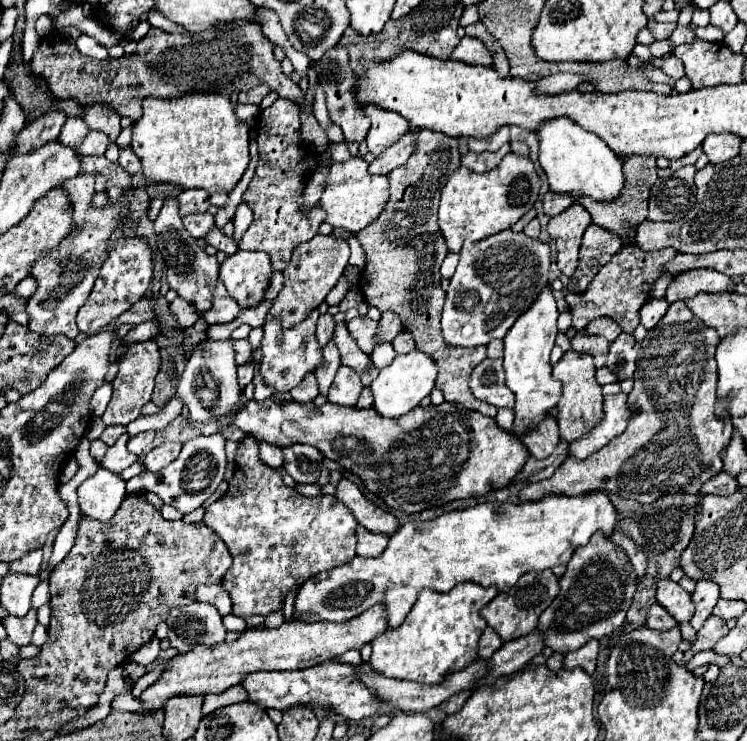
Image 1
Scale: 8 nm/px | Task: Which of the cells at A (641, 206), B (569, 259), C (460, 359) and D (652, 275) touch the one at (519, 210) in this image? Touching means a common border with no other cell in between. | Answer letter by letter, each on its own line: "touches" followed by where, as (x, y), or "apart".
A: apart
B: apart
C: touches (437, 210)
D: apart

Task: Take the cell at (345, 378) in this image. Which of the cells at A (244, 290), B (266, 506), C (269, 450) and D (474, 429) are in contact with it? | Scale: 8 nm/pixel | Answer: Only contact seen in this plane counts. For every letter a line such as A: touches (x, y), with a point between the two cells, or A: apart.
A: apart
B: apart
C: apart
D: touches (341, 405)

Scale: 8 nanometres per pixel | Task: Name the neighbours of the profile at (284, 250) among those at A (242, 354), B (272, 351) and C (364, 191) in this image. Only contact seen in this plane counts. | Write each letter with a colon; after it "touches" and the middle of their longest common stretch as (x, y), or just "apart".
A: apart
B: apart
C: touches (323, 211)

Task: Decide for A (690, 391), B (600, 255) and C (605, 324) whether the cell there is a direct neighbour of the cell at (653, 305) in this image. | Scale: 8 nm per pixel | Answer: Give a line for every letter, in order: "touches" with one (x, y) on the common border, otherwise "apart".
A: touches (660, 319)
B: apart
C: apart

